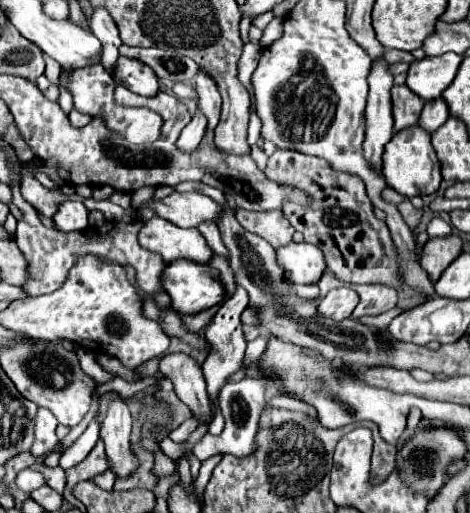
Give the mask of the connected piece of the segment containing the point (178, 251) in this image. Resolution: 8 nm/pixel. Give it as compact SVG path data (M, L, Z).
M158 216L144 222L138 232L138 242L146 250L160 254L166 264L180 258L206 264L212 256L212 250L196 228L178 228Z

